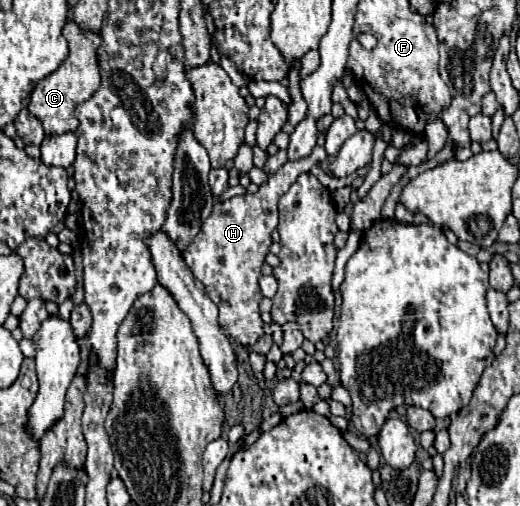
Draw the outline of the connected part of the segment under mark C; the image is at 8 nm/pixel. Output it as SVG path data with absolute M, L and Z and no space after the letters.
M68 21L64 25L62 35L68 41L70 55L54 73L44 77L34 87L32 97L30 97L30 105L28 105L28 111L42 121L42 127L48 135L76 131L76 127L78 127L78 119L74 115L76 105L82 103L82 101L88 101L96 93L96 89L100 87L100 67L98 67L96 49L100 47L102 37L94 31L78 27L74 21Z

